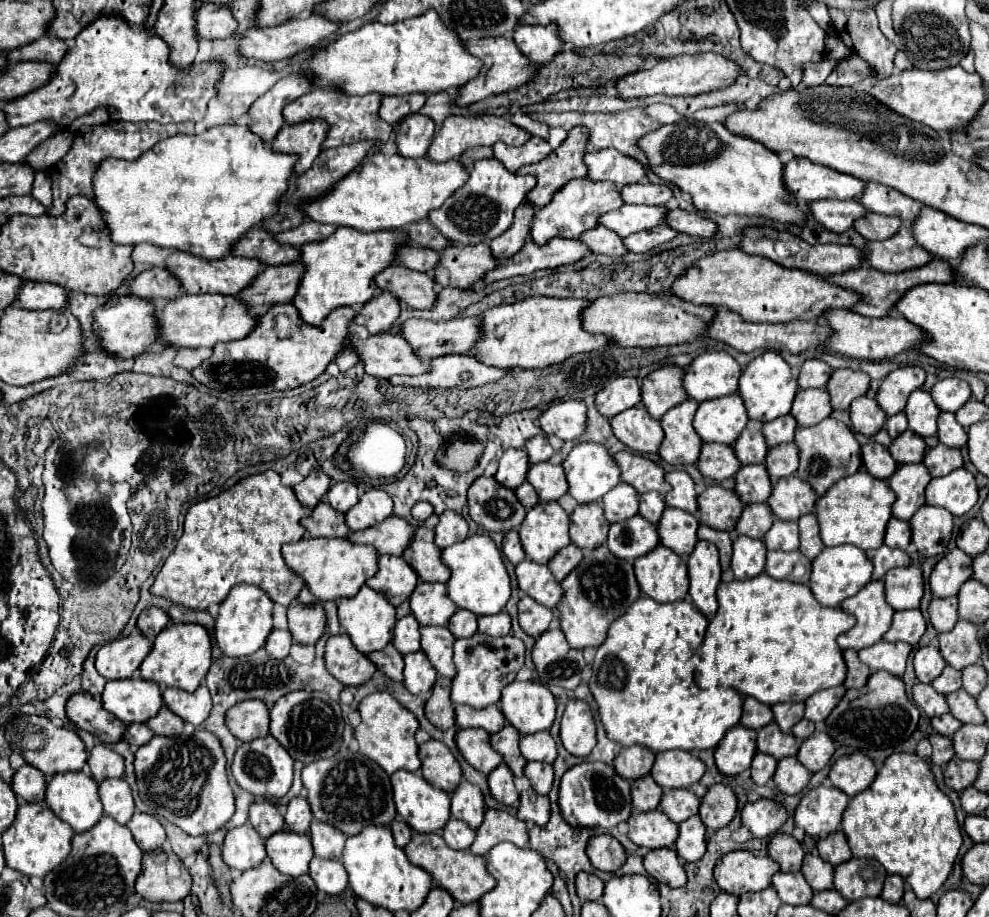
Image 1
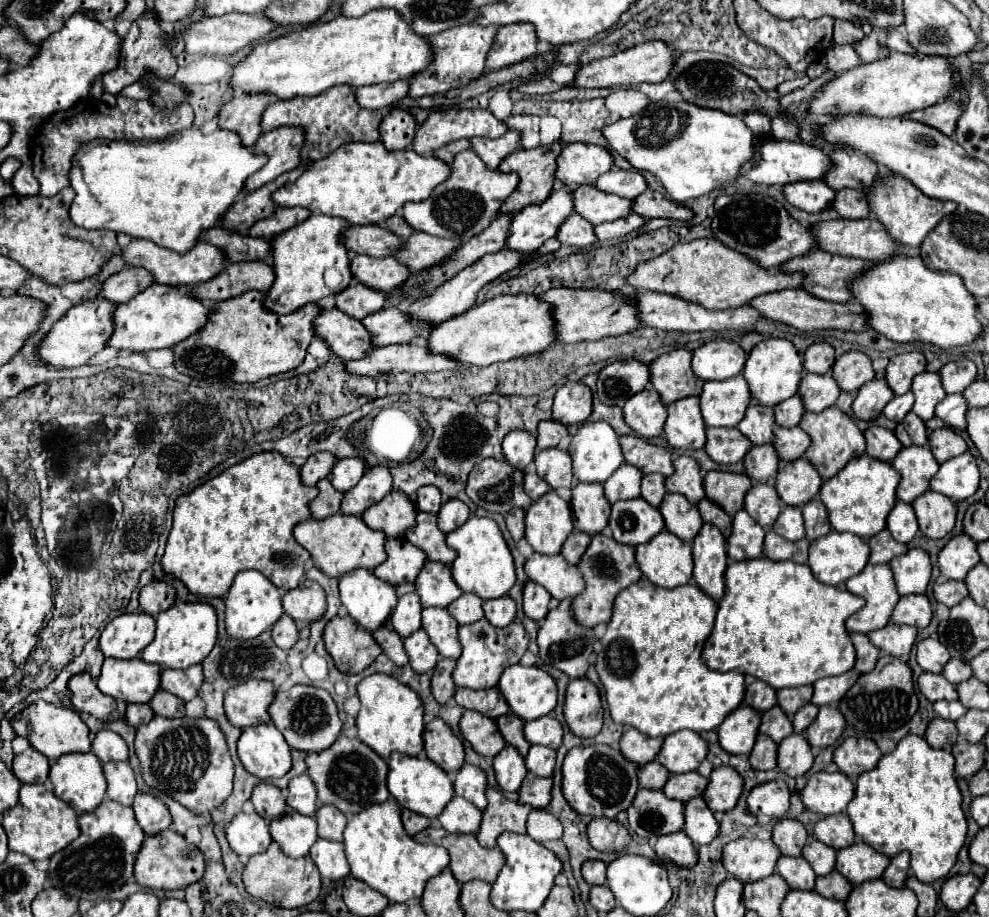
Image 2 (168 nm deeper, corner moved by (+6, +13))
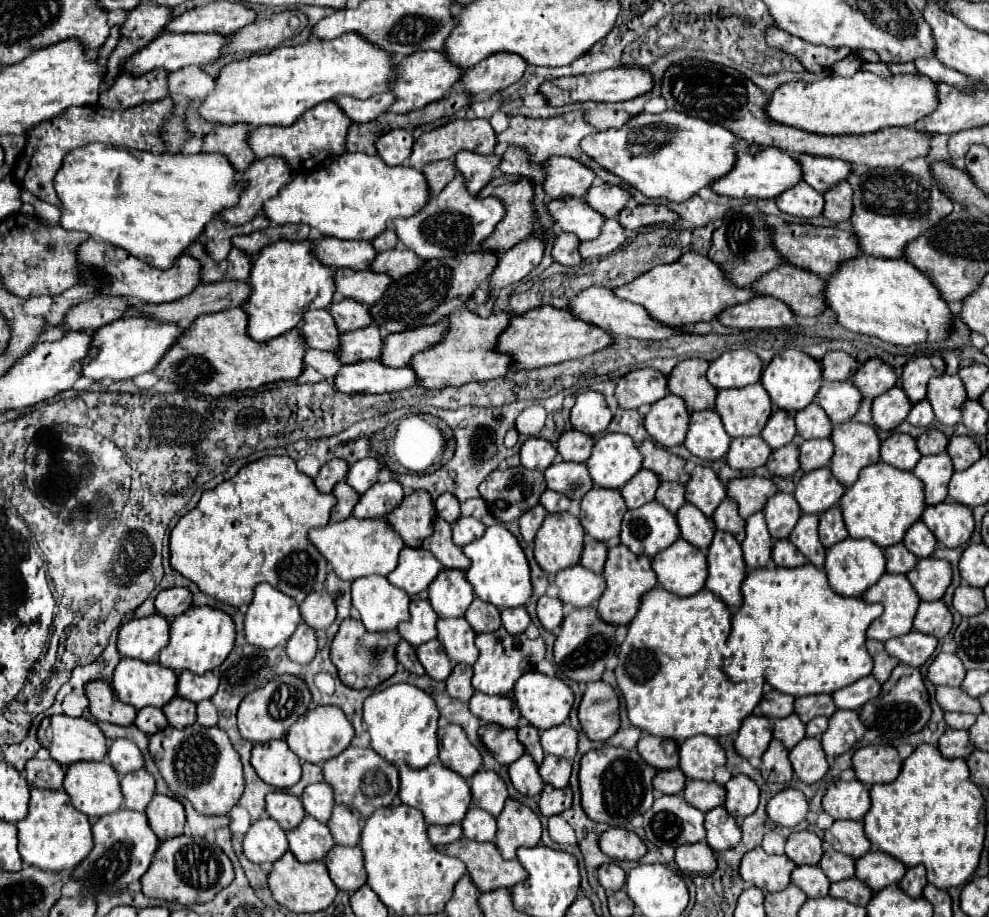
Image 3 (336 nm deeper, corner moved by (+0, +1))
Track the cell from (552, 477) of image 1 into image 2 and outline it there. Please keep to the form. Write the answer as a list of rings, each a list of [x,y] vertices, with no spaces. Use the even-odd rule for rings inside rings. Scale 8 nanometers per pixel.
[[[553,448],[553,450],[541,450],[535,456],[537,474],[547,480],[547,484],[555,488],[571,488],[573,476],[571,476],[571,456],[565,450]]]

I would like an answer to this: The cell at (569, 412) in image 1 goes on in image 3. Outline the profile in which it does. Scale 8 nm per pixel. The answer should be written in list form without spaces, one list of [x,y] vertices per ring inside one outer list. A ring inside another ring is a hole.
[[[583,392],[577,396],[575,406],[571,408],[571,424],[575,430],[597,436],[607,430],[609,420],[613,418],[609,406],[605,404],[603,394],[599,392]]]

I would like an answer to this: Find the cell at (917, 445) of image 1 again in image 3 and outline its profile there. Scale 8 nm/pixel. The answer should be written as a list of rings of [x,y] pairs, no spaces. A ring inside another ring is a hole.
[[[927,428],[921,436],[917,436],[917,450],[923,454],[923,456],[929,456],[929,454],[941,454],[945,452],[945,444],[947,444],[947,436],[935,428]]]

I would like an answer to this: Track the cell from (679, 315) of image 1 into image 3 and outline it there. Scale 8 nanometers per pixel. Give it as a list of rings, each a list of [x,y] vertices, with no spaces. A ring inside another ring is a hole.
[[[539,306],[533,308],[521,316],[513,316],[509,328],[499,338],[499,352],[513,354],[515,368],[543,368],[545,362],[565,362],[565,360],[577,360],[589,354],[595,354],[599,350],[605,350],[613,346],[613,338],[603,328],[597,328],[581,318],[575,318],[567,308],[555,308],[555,306]]]

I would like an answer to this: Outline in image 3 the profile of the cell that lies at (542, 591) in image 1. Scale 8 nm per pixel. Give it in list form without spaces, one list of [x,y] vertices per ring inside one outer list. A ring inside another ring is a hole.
[[[579,564],[565,568],[555,574],[555,586],[559,588],[559,600],[571,608],[587,608],[599,600],[605,590],[605,580],[601,574],[593,574]]]

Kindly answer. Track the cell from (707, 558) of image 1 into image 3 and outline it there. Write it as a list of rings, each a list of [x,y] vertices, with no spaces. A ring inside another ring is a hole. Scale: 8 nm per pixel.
[[[717,530],[707,550],[707,582],[705,588],[719,596],[727,606],[741,604],[741,580],[745,578],[743,552],[737,540],[727,532]]]

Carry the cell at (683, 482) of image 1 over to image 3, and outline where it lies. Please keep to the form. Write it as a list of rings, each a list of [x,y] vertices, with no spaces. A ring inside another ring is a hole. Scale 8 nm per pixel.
[[[695,466],[689,482],[685,484],[685,498],[705,516],[711,516],[725,498],[725,484],[719,482],[717,474],[711,468]]]

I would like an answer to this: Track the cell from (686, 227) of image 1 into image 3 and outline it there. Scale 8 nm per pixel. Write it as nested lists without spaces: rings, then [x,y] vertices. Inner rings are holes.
[[[638,205],[619,214],[619,224],[625,230],[639,230],[647,225],[663,222],[674,223],[678,219],[678,215],[664,205]]]

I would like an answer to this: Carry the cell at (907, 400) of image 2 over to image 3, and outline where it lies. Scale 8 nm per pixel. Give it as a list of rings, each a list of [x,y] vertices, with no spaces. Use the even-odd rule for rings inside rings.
[[[921,400],[917,404],[913,404],[909,416],[907,416],[907,422],[913,424],[913,426],[921,426],[921,428],[927,428],[931,422],[933,422],[933,410],[931,410],[931,404],[927,400]]]

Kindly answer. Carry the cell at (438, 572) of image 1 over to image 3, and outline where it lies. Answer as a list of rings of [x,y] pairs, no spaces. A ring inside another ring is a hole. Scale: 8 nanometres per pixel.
[[[441,518],[435,520],[435,532],[423,542],[423,548],[429,550],[443,564],[443,568],[455,568],[465,572],[471,564],[471,560],[461,552],[461,548],[453,544],[451,526]]]

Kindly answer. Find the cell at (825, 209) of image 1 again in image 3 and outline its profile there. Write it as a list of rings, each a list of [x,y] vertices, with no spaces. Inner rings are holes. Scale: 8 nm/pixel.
[[[801,182],[789,190],[785,190],[781,196],[775,198],[781,212],[797,216],[797,218],[815,218],[823,214],[825,198],[821,192],[811,188],[809,184]]]

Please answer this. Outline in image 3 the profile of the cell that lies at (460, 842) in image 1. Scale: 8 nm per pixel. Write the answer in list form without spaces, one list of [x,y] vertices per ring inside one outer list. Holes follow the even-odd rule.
[[[469,808],[463,822],[461,822],[461,828],[463,828],[463,836],[469,838],[469,840],[475,840],[475,838],[495,838],[495,832],[497,832],[497,824],[495,824],[495,818],[485,814],[481,808]]]

